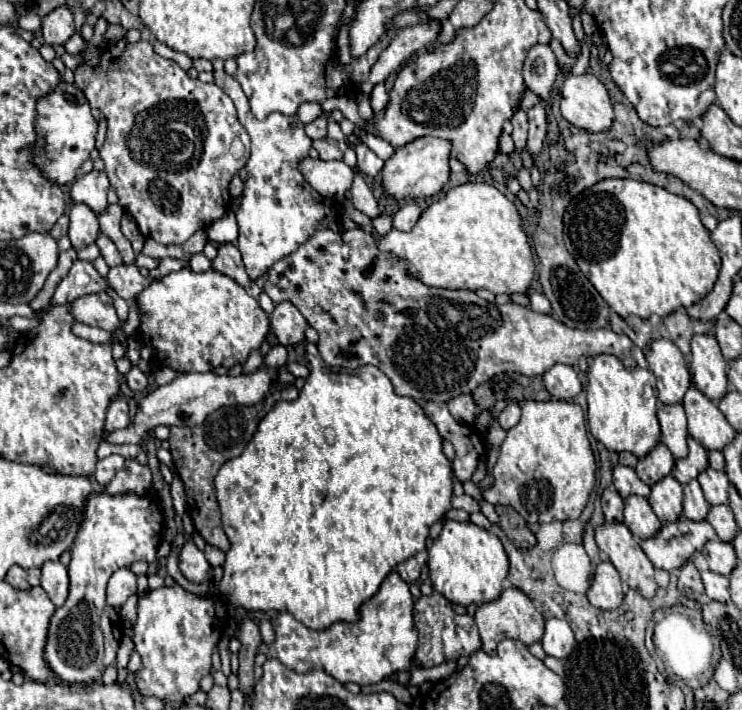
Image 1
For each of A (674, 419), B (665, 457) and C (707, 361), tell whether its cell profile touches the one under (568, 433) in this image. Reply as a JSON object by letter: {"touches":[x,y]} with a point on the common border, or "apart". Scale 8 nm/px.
{"A":"apart","B":"apart","C":"apart"}

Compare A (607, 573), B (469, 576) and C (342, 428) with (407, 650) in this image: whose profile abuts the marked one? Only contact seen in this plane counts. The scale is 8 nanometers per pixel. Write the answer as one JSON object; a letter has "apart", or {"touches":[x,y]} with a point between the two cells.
{"A":"apart","B":"apart","C":{"touches":[338,620]}}

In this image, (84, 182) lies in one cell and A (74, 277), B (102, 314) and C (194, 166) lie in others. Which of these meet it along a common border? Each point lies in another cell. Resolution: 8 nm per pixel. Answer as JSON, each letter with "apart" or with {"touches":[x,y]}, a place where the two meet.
{"A":"apart","B":"apart","C":{"touches":[106,176]}}

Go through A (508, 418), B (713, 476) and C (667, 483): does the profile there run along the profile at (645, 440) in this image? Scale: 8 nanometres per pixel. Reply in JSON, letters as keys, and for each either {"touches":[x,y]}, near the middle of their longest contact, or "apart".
{"A":"apart","B":"apart","C":"apart"}

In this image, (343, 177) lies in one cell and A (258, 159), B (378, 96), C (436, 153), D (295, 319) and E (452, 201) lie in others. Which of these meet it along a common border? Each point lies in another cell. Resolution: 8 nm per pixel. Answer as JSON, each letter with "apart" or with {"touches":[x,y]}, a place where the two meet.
{"A":{"touches":[309,183]},"B":"apart","C":"apart","D":"apart","E":"apart"}

